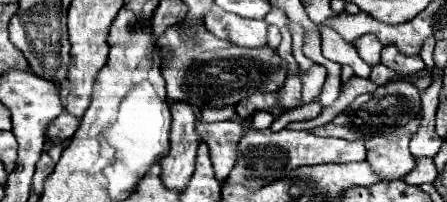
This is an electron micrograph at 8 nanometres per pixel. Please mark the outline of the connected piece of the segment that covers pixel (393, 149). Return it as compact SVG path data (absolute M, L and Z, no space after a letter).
M420 117L410 119L408 125L392 133L384 133L372 139L366 139L366 163L370 163L372 171L380 179L402 179L412 171L414 157L408 151L408 143L412 133L416 133L420 125Z

